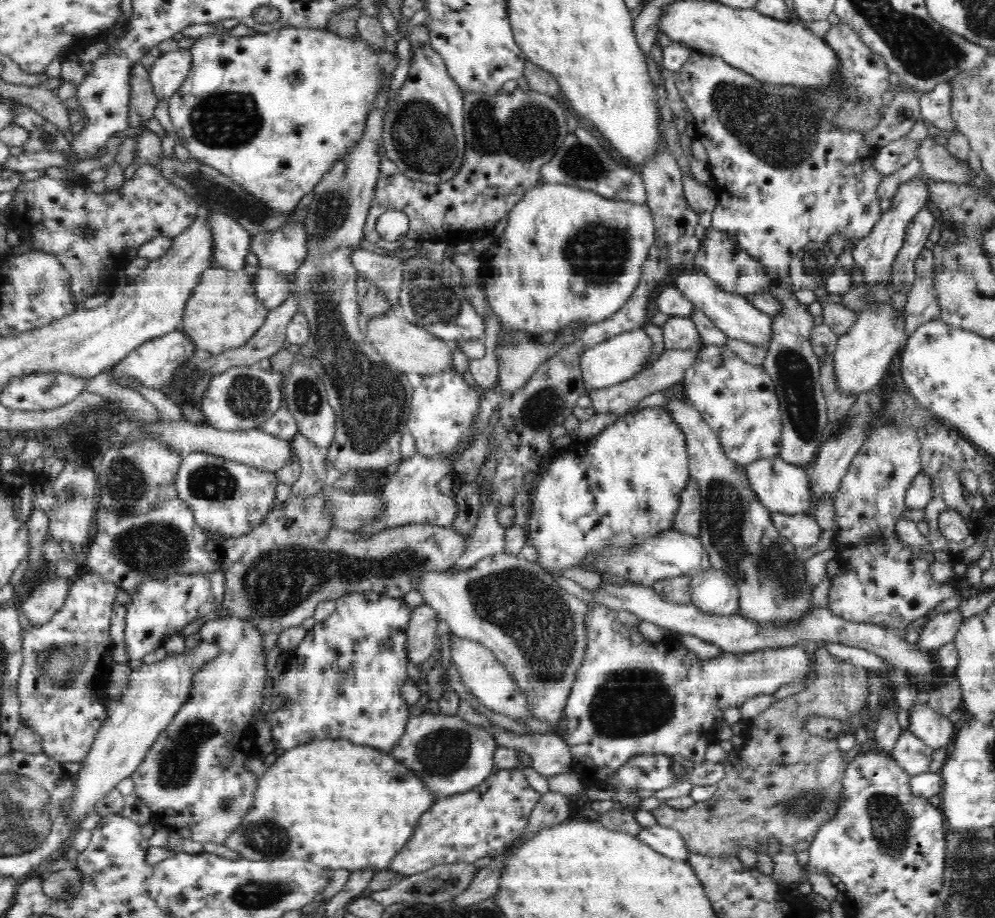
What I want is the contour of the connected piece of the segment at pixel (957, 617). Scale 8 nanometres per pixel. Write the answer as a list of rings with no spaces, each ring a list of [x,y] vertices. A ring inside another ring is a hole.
[[[959,608],[938,614],[924,624],[922,634],[914,645],[922,651],[940,648],[954,640],[962,623],[962,614]]]

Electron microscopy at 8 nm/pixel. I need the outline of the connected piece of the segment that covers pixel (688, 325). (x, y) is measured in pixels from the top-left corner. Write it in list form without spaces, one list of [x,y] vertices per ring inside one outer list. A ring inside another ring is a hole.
[[[670,317],[663,326],[664,344],[668,350],[688,350],[700,344],[701,335],[691,318]]]

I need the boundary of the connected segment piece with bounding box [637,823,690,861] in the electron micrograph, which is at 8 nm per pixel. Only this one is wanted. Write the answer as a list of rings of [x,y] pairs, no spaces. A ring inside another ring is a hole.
[[[656,823],[648,828],[643,827],[637,834],[638,840],[664,856],[679,861],[688,861],[689,850],[684,844],[684,839],[677,830]]]

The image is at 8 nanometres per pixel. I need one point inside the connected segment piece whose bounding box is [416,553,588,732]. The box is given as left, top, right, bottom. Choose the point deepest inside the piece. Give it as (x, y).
(536, 629)

